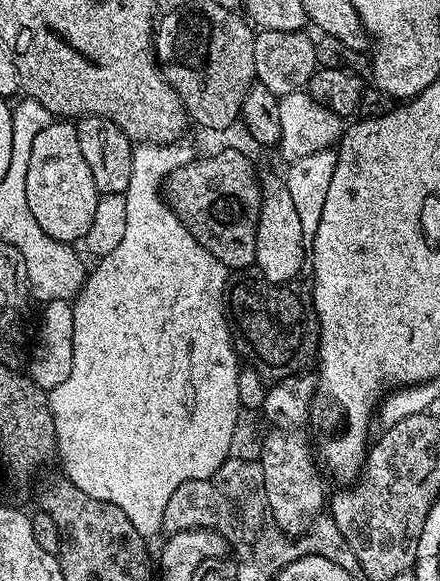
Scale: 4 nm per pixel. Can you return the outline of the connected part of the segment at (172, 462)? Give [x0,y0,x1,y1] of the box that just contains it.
[48,141,243,537]

